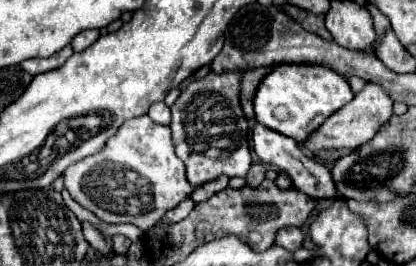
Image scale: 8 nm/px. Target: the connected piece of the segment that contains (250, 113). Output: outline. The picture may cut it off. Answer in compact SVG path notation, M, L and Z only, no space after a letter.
M260 67L260 69L250 69L244 73L242 77L242 103L244 103L244 113L248 117L248 121L254 125L256 119L254 119L254 93L262 81L262 77L266 77L266 73L272 71L272 67Z

